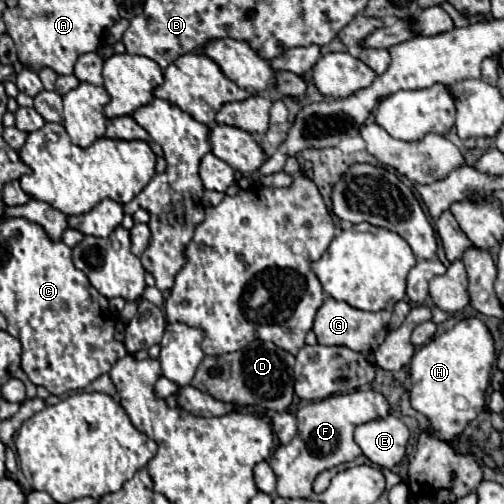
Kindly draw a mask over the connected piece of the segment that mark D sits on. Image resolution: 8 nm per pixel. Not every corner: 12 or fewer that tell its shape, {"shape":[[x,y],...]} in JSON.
{"shape":[[272,342],[206,356],[190,386],[284,412],[294,356]]}

